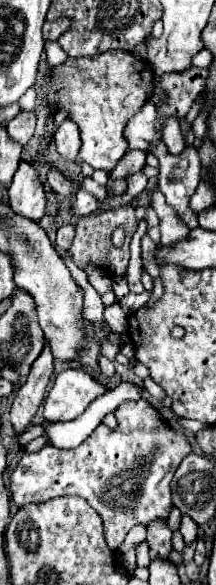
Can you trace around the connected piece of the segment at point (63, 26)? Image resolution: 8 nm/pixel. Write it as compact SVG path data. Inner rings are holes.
M58 20L58 22L44 22L44 40L46 42L54 42L68 28L70 28L70 24L68 22L62 22L62 20Z

